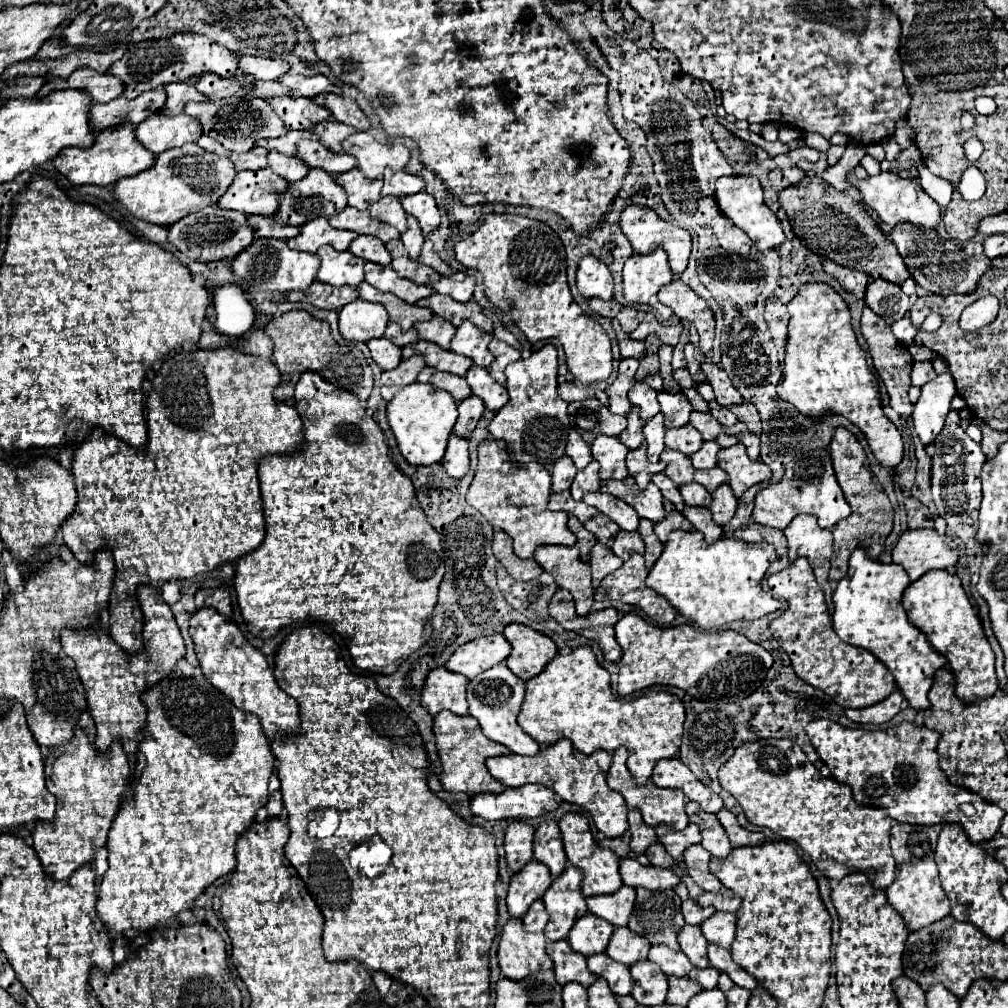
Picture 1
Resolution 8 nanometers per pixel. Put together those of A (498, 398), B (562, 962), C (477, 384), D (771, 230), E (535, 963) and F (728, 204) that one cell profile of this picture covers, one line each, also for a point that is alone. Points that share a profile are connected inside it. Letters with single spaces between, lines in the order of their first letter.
A C
B
D F
E

